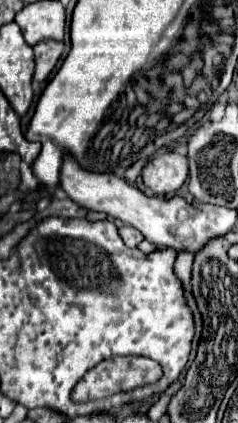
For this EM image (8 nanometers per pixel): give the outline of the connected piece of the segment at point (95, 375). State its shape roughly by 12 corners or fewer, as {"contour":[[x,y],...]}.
{"contour":[[110,357],[86,373],[72,399],[102,399],[148,385],[148,357]]}

